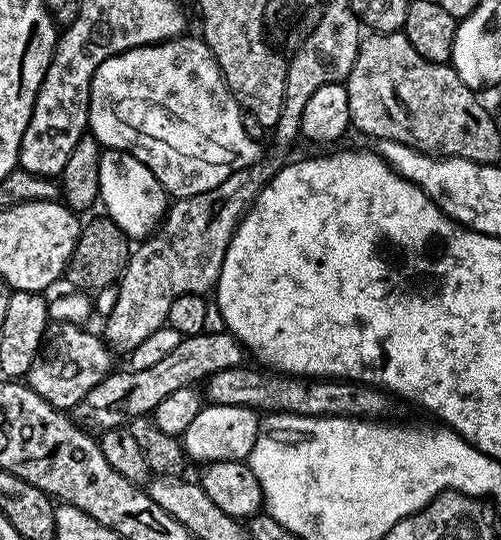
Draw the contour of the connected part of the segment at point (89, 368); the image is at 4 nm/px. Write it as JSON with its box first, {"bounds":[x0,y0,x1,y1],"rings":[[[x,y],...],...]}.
{"bounds":[26,324,113,411],"rings":[[[65,324],[56,337],[56,350],[52,357],[45,356],[38,359],[30,367],[26,378],[26,384],[31,387],[46,403],[50,403],[54,408],[61,411],[72,411],[102,379],[106,379],[108,374],[113,372],[112,365],[113,350],[110,348],[103,336],[87,333],[87,328],[79,325]]]}

